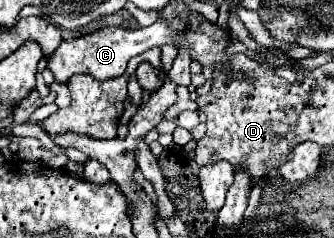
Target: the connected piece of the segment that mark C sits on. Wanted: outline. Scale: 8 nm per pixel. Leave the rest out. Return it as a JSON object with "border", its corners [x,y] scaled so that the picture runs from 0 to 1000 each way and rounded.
{"border":[[[467,84],[455,109],[413,118],[413,126],[317,109],[317,118],[299,118],[299,134],[251,143],[228,168],[192,168],[180,185],[180,202],[168,202],[168,218],[156,227],[156,252],[144,252],[144,286],[156,294],[168,336],[186,336],[186,345],[222,311],[275,311],[287,336],[335,336],[335,328],[353,328],[371,311],[377,261],[395,235],[425,227],[455,193],[491,193],[503,151],[515,134],[539,134],[539,118],[551,118],[551,101],[503,109],[503,101],[491,101],[491,84]]]}

